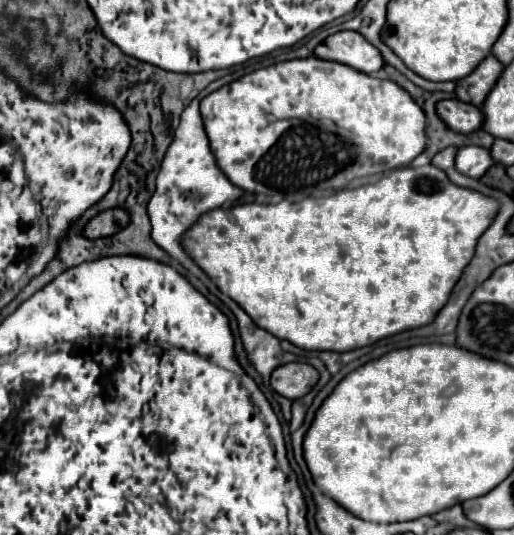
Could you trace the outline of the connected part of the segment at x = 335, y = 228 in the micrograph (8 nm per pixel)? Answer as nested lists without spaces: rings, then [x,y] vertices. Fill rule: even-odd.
[[[422,166],[422,168],[398,168],[380,178],[374,184],[364,184],[354,190],[340,190],[328,198],[306,198],[300,202],[288,202],[282,200],[278,204],[238,204],[232,208],[214,208],[198,218],[190,230],[182,236],[182,248],[192,256],[192,260],[214,280],[214,284],[230,296],[260,328],[266,328],[266,332],[278,336],[280,340],[288,340],[298,348],[304,350],[334,350],[334,352],[346,352],[356,350],[368,344],[374,344],[380,338],[398,334],[402,330],[420,328],[424,324],[430,324],[438,310],[446,304],[454,284],[458,282],[458,276],[462,274],[462,268],[470,262],[470,256],[474,256],[474,244],[482,236],[482,232],[490,226],[494,214],[496,214],[496,200],[482,196],[468,188],[454,186],[446,174],[434,166]]]

